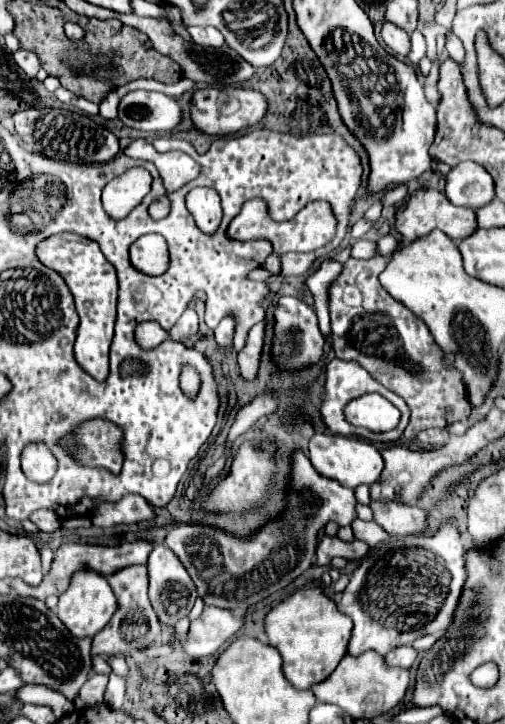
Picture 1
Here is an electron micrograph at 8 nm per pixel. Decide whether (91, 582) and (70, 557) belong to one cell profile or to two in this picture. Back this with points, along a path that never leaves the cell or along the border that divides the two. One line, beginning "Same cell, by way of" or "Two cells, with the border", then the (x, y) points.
Two cells, with the border (59, 596), (62, 596), (69, 587), (70, 579), (73, 578), (73, 574), (76, 571), (94, 570), (99, 574), (107, 576)

